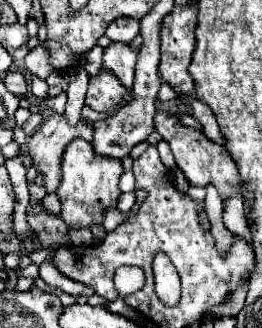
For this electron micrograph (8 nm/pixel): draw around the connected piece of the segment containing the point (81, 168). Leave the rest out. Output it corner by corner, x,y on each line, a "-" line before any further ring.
84,139
72,141
72,145
68,145
68,149
64,151
62,161
62,185
58,193
58,199
62,203
62,221
76,227
90,227
92,223
102,225
104,213
108,209
116,209
122,195
118,187
118,179
122,173
124,169
120,161
112,161
112,157
96,157
92,153
92,145

